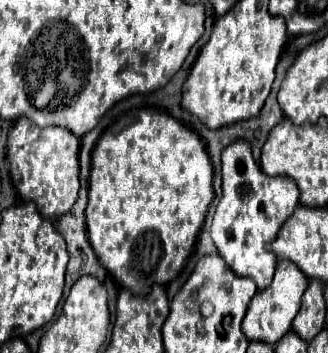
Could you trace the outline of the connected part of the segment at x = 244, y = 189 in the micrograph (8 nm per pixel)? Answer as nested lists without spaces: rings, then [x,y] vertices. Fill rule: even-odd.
[[[236,140],[222,152],[222,190],[224,194],[212,222],[212,240],[234,274],[250,276],[258,290],[264,290],[276,268],[270,244],[278,236],[278,228],[282,228],[298,206],[298,186],[288,176],[266,176],[254,162],[250,144]]]

